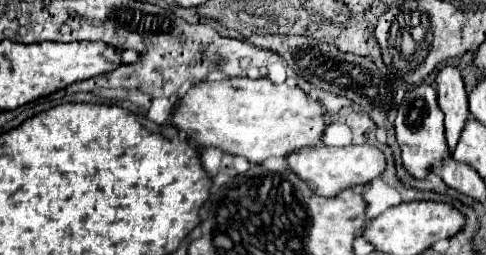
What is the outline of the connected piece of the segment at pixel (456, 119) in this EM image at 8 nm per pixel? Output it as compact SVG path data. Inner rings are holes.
M446 65L442 71L438 71L436 83L438 83L438 105L446 115L444 125L446 125L448 149L454 151L454 147L458 145L460 133L468 121L468 115L470 115L468 93L464 91L460 71L450 65Z

